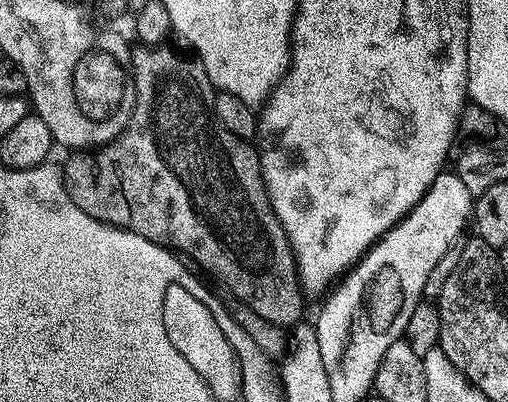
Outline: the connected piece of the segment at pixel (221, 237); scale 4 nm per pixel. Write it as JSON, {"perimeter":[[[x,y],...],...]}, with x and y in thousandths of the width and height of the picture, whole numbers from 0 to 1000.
{"perimeter":[[[274,112],[260,124],[258,174],[266,199],[266,269],[258,299],[242,318],[240,331],[217,353],[201,358],[193,371],[171,371],[161,381],[142,383],[148,388],[120,415],[124,463],[132,468],[136,490],[150,505],[152,517],[175,530],[175,540],[270,580],[339,629],[350,629],[354,637],[370,634],[396,672],[409,674],[427,701],[441,704],[457,724],[453,731],[461,741],[472,744],[482,761],[496,764],[510,789],[559,818],[579,816],[581,806],[598,791],[600,726],[589,699],[589,669],[581,662],[581,632],[573,624],[573,602],[565,597],[561,570],[526,488],[526,465],[518,455],[518,420],[510,413],[512,378],[504,368],[500,376],[488,348],[451,331],[451,321],[443,321],[443,311],[435,311],[435,301],[423,289],[423,269],[415,249],[419,219],[398,157],[382,144],[366,147],[329,114]]]}

